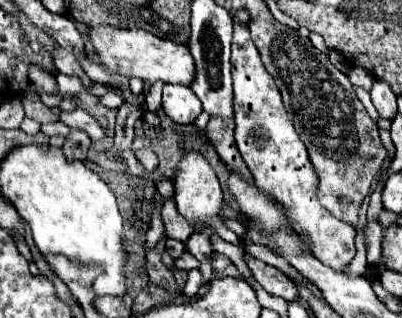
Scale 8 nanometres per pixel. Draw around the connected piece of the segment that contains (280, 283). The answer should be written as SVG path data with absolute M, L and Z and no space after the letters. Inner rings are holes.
M244 255L244 261L246 265L250 267L250 271L254 273L256 281L270 293L270 295L276 295L276 297L282 297L286 301L292 301L298 297L298 287L296 283L284 275L282 271L258 261L258 259L252 259L250 255Z

